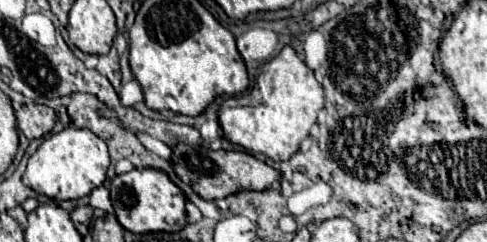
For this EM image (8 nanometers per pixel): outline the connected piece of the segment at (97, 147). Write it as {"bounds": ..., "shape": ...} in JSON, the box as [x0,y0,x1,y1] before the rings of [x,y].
{"bounds":[22,128,108,200],"shape":[[[64,128],[62,132],[46,138],[30,156],[22,182],[34,192],[52,200],[78,200],[88,196],[94,188],[102,186],[106,180],[108,164],[108,148],[102,138],[86,128]]]}

